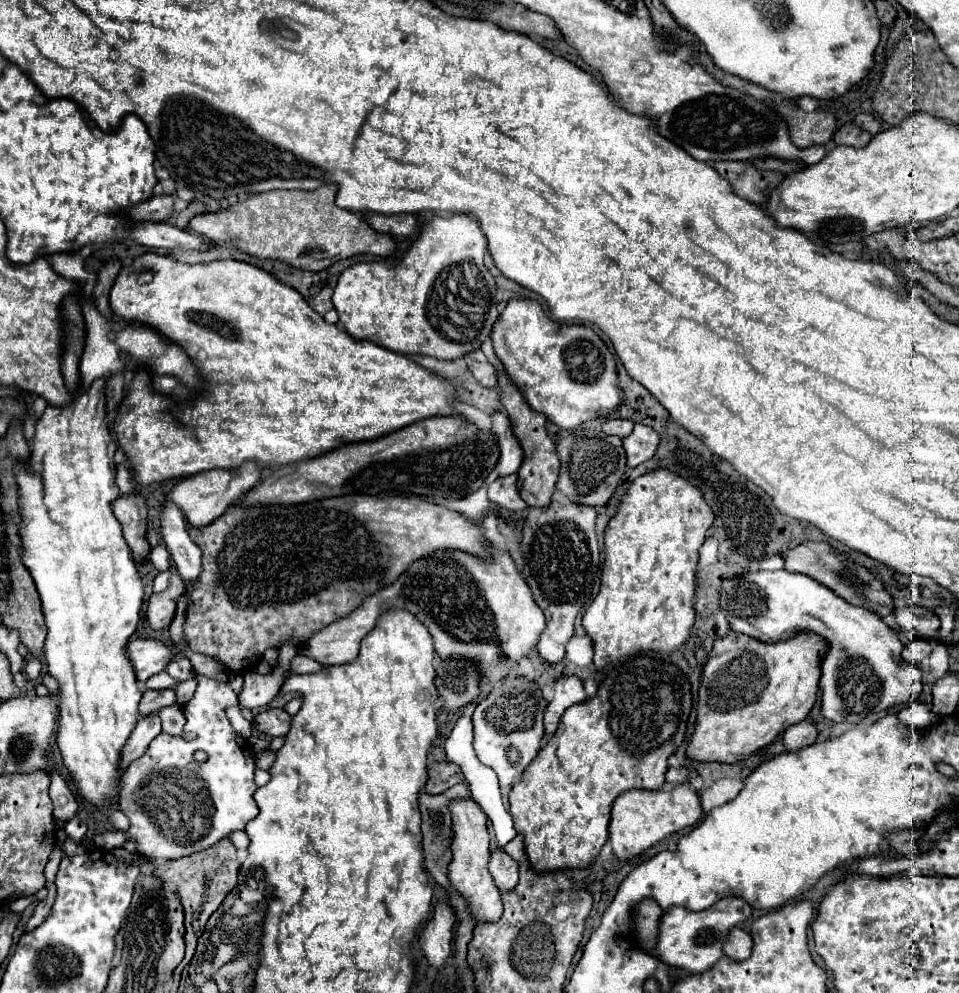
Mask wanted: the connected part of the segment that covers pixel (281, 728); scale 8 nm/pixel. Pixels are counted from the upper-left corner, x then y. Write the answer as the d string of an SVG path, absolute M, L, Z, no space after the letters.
M267 709L255 717L253 725L271 737L285 737L291 729L291 715L285 709Z

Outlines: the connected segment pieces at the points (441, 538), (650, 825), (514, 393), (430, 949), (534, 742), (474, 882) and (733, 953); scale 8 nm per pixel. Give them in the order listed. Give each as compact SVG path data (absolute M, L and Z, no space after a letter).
M345 495L345 497L333 497L333 499L323 499L323 501L313 501L313 503L305 503L305 505L293 505L293 507L229 507L219 519L215 519L211 525L195 529L191 525L187 525L191 539L201 547L203 551L203 573L199 577L199 583L195 585L195 589L187 595L187 623L185 623L185 635L189 639L189 645L193 645L191 649L197 653L203 653L207 657L217 659L221 665L225 665L225 669L245 675L249 671L253 671L257 667L257 663L263 659L265 649L281 649L285 643L293 643L297 647L305 645L315 633L319 633L321 629L325 629L329 623L343 619L345 615L353 613L353 609L357 609L369 595L377 593L379 589L383 589L385 585L391 585L393 581L397 581L397 577L401 573L405 573L405 569L413 563L419 561L421 557L427 557L429 553L441 551L441 549L459 549L463 553L469 553L473 557L481 557L487 559L489 557L489 547L491 541L483 535L481 527L467 519L465 515L451 511L443 505L435 505L429 501L423 501L419 497L373 497L373 495Z
M675 785L669 791L625 791L615 799L609 823L609 843L621 861L629 861L665 839L669 833L695 825L701 819L699 795L689 785Z
M499 373L499 385L501 385L501 403L509 413L511 419L511 429L513 435L517 437L521 449L523 449L523 463L517 471L519 479L517 479L517 489L521 493L521 499L529 505L529 507L549 507L551 505L551 495L555 491L555 483L559 479L559 469L561 469L561 461L557 457L557 449L555 443L549 439L547 431L545 431L545 415L533 411L527 401L523 399L523 395L517 391L517 387L507 379L505 373Z
M439 903L435 907L435 915L431 921L425 923L421 935L419 935L419 945L429 961L431 967L443 969L447 965L447 959L451 957L451 927L453 927L453 911L445 905Z
M523 677L507 679L501 685L501 693L487 695L473 713L473 747L481 763L491 767L497 777L501 789L513 787L527 765L535 759L541 741L543 741L543 711L547 703L541 697L537 685L525 681Z
M461 799L451 805L451 815L453 815L453 861L449 865L449 883L451 887L467 901L467 909L473 917L475 923L493 923L501 919L503 913L503 903L501 903L501 893L493 885L493 879L489 875L487 863L491 859L489 851L489 833L487 833L487 817L481 811L481 807L473 799Z
M731 929L729 941L725 943L725 955L735 959L735 961L743 961L751 955L751 935L745 933L743 929Z

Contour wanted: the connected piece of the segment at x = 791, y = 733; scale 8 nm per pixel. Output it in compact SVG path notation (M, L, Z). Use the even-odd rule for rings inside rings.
M801 721L783 733L783 745L787 751L799 751L803 747L809 747L815 743L815 739L817 739L817 729L809 721Z

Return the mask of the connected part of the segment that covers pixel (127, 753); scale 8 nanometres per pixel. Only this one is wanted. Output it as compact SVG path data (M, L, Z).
M151 713L149 717L141 717L137 727L133 729L125 749L123 749L123 759L121 759L121 769L127 769L127 765L141 757L149 743L161 733L161 717L157 713Z

